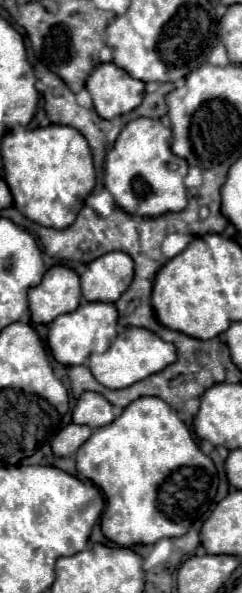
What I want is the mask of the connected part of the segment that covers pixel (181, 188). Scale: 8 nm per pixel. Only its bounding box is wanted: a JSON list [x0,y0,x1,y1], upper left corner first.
[104,118,188,216]

